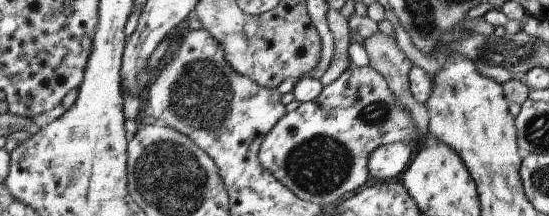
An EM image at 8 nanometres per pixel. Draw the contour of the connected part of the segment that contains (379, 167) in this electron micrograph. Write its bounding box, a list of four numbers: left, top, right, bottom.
[369,143,412,181]

